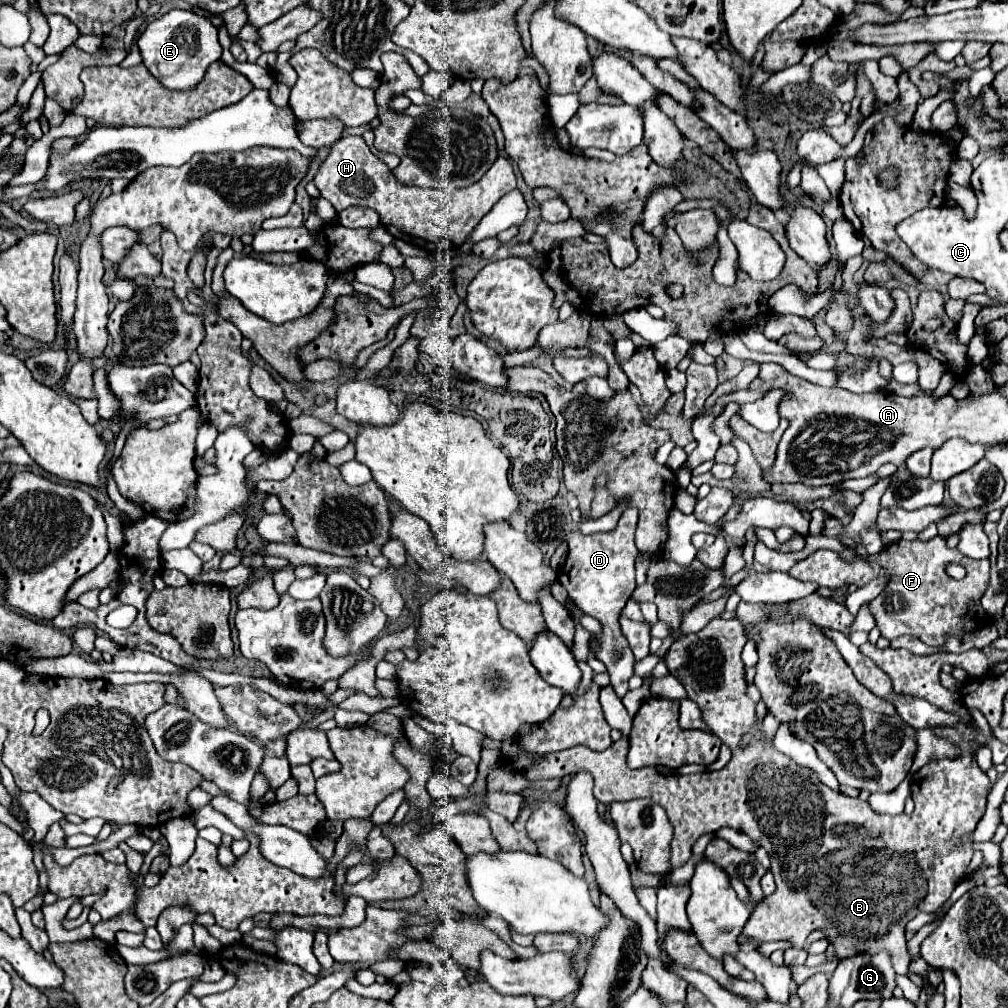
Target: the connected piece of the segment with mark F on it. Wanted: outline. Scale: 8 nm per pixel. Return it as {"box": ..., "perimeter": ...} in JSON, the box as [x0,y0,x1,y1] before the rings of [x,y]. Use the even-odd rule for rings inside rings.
{"box":[788,535,988,647],"perimeter":[[[936,535],[930,541],[900,541],[884,547],[876,555],[868,555],[866,559],[856,555],[852,561],[842,559],[834,551],[818,549],[806,559],[794,563],[788,575],[804,583],[818,583],[830,589],[838,589],[850,583],[856,587],[864,587],[872,579],[886,577],[888,585],[884,587],[884,591],[868,603],[880,635],[890,641],[902,635],[912,635],[926,645],[940,647],[946,641],[946,633],[960,635],[966,631],[964,617],[968,613],[968,607],[978,603],[978,599],[982,597],[988,581],[988,571],[988,559],[970,559],[958,553],[958,549],[948,549],[944,537]],[[950,563],[962,565],[966,569],[966,577],[960,581],[952,579],[946,573],[946,565]]]}

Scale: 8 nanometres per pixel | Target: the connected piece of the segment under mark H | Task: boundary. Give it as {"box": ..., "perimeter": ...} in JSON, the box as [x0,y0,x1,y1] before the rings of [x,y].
{"box":[314,137,516,255],"perimeter":[[[342,137],[334,143],[330,155],[318,167],[314,183],[320,197],[328,199],[336,211],[352,205],[370,207],[380,215],[380,223],[390,227],[386,231],[390,231],[396,239],[440,255],[448,255],[460,247],[476,223],[494,207],[494,203],[516,189],[512,165],[504,157],[498,157],[480,181],[462,189],[424,189],[404,185],[376,155],[372,155],[362,137]]]}

